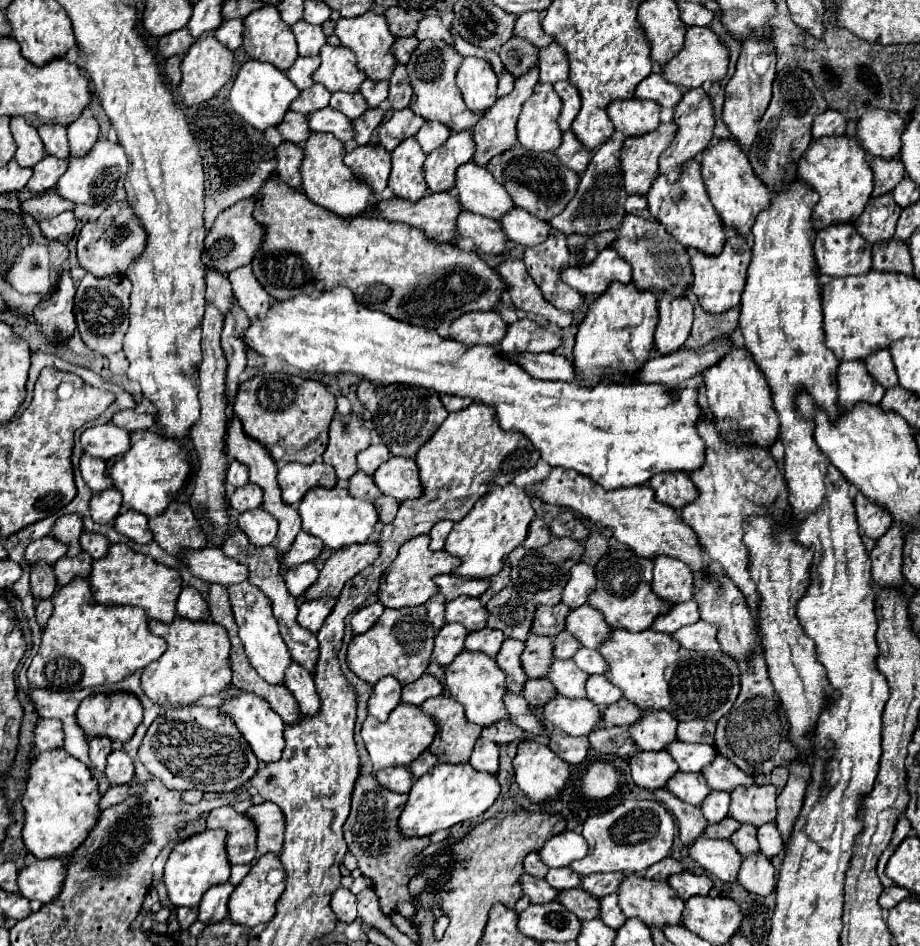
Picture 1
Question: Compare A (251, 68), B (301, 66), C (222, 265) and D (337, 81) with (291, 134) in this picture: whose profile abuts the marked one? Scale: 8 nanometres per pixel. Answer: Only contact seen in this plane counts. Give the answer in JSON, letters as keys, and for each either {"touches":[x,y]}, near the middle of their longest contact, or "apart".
{"A":{"touches":[282,118]},"B":"apart","C":"apart","D":"apart"}

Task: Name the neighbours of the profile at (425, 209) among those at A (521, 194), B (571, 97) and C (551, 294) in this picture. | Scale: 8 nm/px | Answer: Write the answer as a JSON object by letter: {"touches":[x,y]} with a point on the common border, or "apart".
{"A":"apart","B":"apart","C":"apart"}

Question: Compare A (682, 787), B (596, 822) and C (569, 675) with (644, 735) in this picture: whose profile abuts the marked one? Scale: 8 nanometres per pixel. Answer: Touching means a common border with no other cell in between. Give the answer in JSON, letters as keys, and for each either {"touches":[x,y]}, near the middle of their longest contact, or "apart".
{"A":"apart","B":"apart","C":"apart"}

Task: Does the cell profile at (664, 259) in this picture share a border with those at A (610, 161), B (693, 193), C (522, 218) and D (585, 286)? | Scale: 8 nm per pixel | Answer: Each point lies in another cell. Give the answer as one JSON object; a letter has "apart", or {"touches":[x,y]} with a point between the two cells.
{"A":{"touches":[621,220]},"B":{"touches":[668,232]},"C":"apart","D":{"touches":[624,259]}}

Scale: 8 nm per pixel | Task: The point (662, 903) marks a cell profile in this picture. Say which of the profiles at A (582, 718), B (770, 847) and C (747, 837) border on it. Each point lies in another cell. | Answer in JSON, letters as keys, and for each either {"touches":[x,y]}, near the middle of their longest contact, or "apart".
{"A":"apart","B":"apart","C":"apart"}

